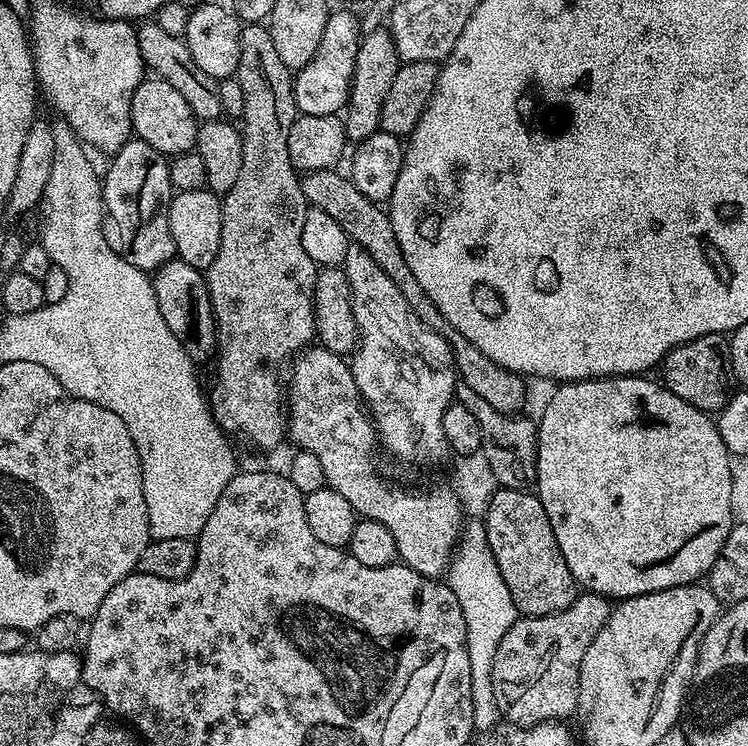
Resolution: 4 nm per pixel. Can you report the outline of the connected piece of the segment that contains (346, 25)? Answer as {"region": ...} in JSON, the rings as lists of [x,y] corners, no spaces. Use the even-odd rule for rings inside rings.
{"region":[[[329,11],[326,30],[322,30],[322,42],[318,42],[314,58],[310,58],[306,66],[299,68],[292,81],[292,93],[299,115],[335,116],[347,104],[361,35],[360,22],[355,11]]]}

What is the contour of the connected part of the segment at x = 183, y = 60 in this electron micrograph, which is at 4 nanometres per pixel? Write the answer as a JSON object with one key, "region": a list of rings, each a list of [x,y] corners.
{"region":[[[144,22],[136,28],[138,38],[138,50],[144,59],[144,67],[153,77],[170,82],[182,99],[190,106],[190,110],[196,116],[197,121],[207,122],[219,120],[222,116],[222,102],[218,98],[220,85],[206,70],[201,70],[198,62],[194,62],[194,54],[190,54],[187,44],[181,37],[174,34],[166,34],[162,26],[154,22]]]}

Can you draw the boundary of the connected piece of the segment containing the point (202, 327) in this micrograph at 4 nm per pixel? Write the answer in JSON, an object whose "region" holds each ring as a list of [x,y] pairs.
{"region":[[[173,258],[156,269],[152,286],[154,298],[158,300],[158,310],[162,310],[162,318],[166,318],[166,326],[170,326],[193,361],[200,362],[207,356],[211,357],[216,347],[216,319],[210,306],[205,273],[185,260]]]}

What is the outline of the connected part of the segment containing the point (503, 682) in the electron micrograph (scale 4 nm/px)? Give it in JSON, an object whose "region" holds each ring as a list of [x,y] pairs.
{"region":[[[585,591],[577,595],[574,603],[565,612],[549,616],[520,616],[506,630],[506,638],[498,642],[498,654],[494,654],[492,685],[497,708],[508,716],[508,724],[517,728],[530,728],[535,724],[564,722],[575,713],[578,706],[578,678],[582,658],[592,639],[602,630],[606,618],[611,614],[613,605],[609,597],[597,596],[595,592]]]}

